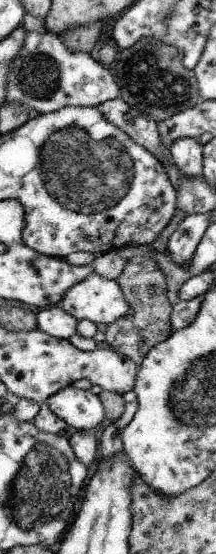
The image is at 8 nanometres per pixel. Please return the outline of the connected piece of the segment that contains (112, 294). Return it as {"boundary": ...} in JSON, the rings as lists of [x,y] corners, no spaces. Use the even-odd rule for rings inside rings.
{"boundary":[[[98,273],[88,276],[87,279],[74,285],[60,301],[60,307],[71,314],[72,317],[91,321],[96,326],[99,323],[104,323],[107,326],[115,324],[117,320],[127,315],[131,309],[118,282],[102,277]]]}

